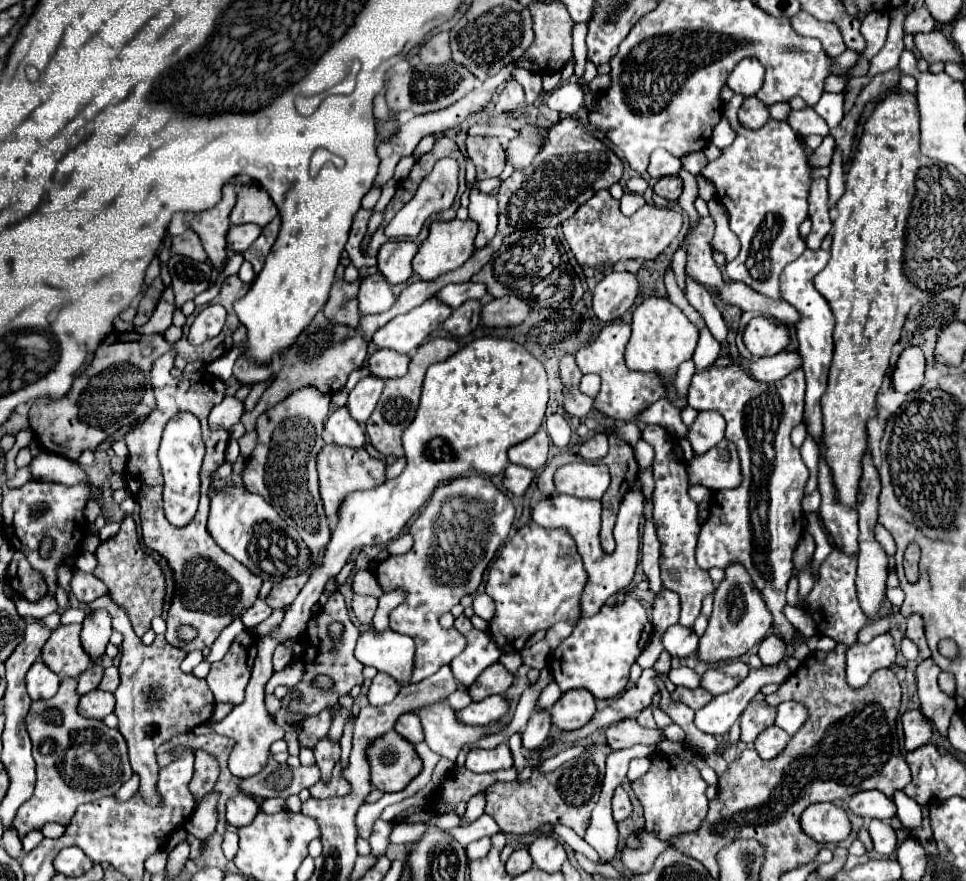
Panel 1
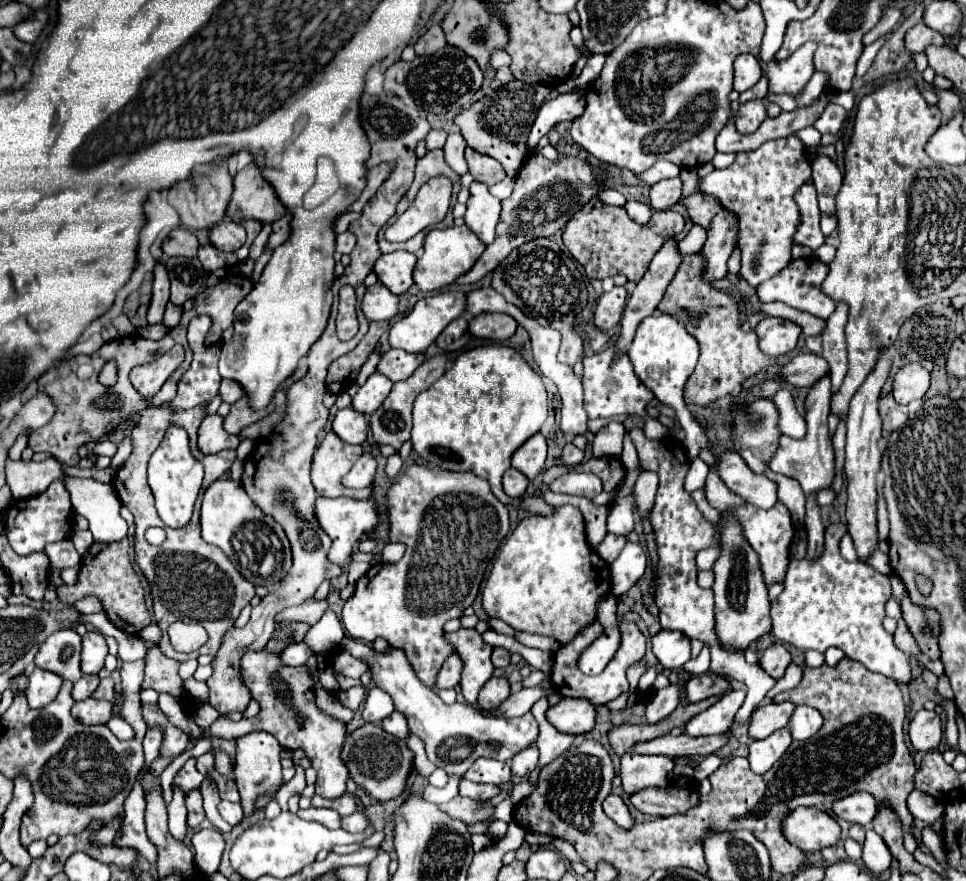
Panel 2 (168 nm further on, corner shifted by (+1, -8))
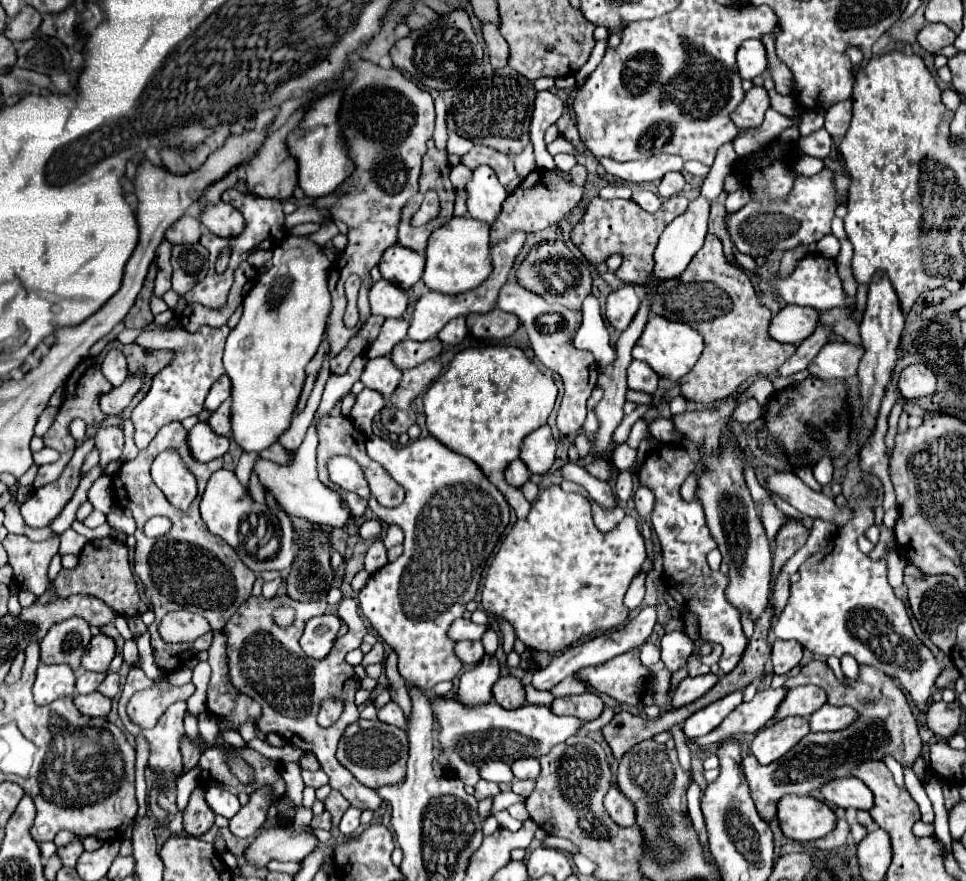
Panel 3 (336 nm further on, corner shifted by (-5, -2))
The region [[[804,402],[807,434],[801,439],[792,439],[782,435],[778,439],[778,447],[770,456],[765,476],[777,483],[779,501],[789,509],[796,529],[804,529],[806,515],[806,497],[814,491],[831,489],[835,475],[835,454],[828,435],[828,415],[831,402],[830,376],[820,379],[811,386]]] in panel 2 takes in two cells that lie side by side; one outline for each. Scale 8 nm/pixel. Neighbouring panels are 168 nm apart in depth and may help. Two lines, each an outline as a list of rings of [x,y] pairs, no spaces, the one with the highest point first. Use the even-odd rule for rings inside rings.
[[[830,376],[820,379],[816,385],[811,386],[804,402],[805,421],[807,424],[807,434],[801,439],[792,439],[782,435],[778,439],[778,447],[774,454],[770,456],[769,468],[775,473],[782,473],[799,482],[801,489],[806,496],[814,491],[831,489],[835,475],[835,454],[831,440],[828,435],[828,415],[830,413],[831,402],[831,380]]]
[[[766,466],[764,474],[771,479],[771,481],[777,483],[777,496],[779,497],[779,501],[789,509],[792,516],[791,519],[794,521],[796,529],[804,529],[804,520],[807,512],[807,496],[801,489],[799,482],[791,477],[782,475],[782,473],[771,471],[768,466]]]

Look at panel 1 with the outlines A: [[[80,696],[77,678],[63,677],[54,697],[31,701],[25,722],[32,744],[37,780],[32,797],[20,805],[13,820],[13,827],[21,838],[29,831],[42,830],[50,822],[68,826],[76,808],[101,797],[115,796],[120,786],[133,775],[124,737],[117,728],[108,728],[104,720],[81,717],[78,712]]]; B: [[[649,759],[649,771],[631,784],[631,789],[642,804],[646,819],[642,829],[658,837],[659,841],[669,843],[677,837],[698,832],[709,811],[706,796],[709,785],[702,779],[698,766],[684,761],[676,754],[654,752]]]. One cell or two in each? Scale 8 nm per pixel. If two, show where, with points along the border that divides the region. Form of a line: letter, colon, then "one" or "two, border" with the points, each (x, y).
A: one
B: one

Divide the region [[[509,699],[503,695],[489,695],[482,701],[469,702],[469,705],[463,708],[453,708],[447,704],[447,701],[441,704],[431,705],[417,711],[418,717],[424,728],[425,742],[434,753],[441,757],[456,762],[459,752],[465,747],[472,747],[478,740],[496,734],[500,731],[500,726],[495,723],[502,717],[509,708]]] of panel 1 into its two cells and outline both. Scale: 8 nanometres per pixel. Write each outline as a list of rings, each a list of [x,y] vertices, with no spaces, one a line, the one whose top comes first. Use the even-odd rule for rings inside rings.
[[[489,695],[482,701],[469,702],[466,707],[457,708],[456,718],[459,724],[469,727],[489,726],[508,711],[509,703],[503,695]]]
[[[444,701],[417,711],[430,750],[454,762],[463,748],[472,747],[478,740],[501,729],[498,723],[474,727],[459,724],[455,710]]]

